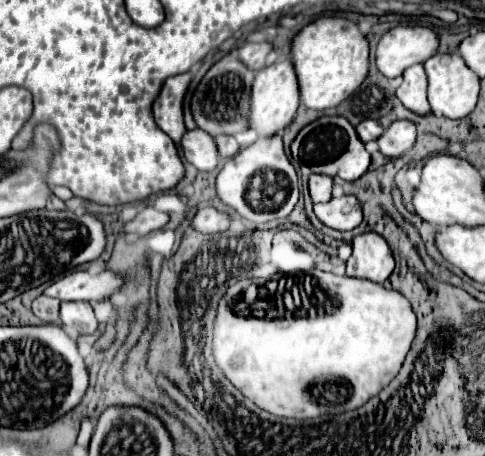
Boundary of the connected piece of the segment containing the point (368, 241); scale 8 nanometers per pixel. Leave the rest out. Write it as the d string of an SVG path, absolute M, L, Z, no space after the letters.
M368 232L352 240L352 256L346 262L346 276L384 284L394 270L394 258L380 234Z

